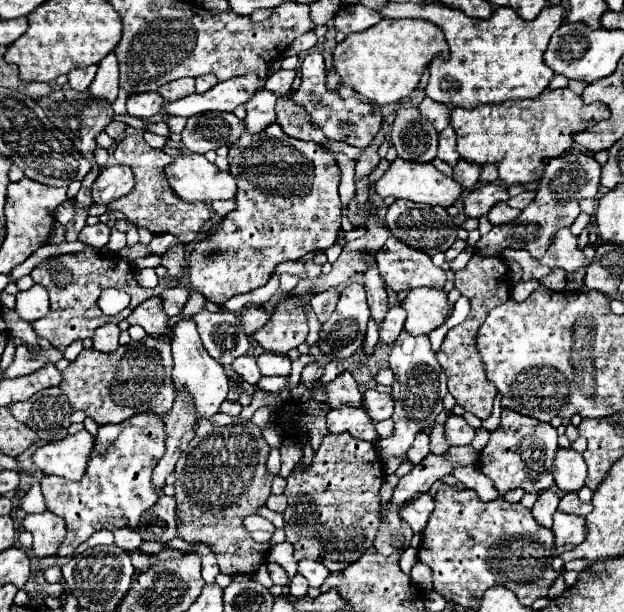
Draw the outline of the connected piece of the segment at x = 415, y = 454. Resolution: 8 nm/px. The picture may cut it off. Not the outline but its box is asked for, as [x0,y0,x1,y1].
[407,432,429,464]

